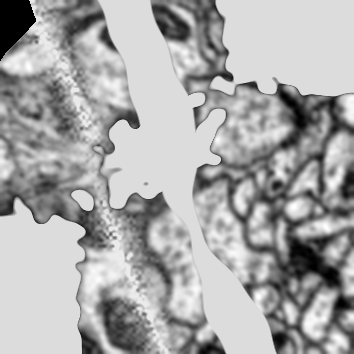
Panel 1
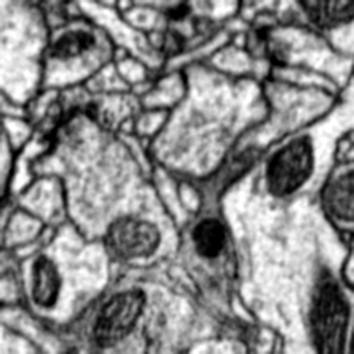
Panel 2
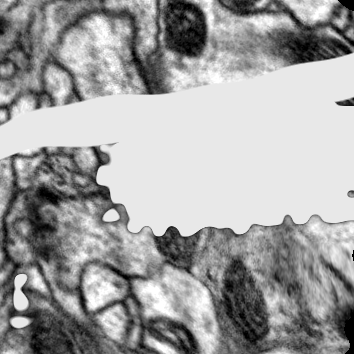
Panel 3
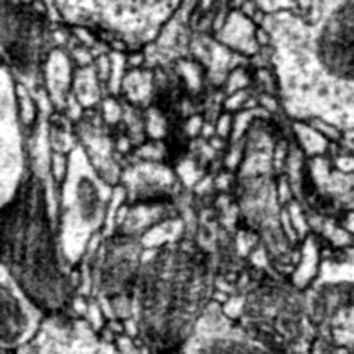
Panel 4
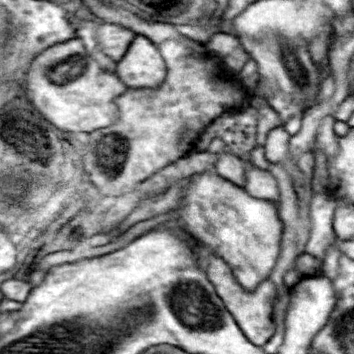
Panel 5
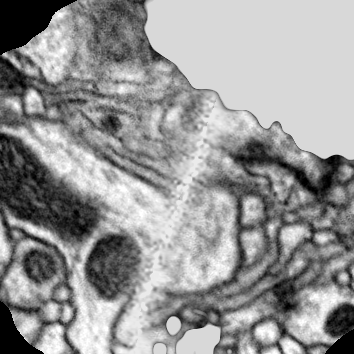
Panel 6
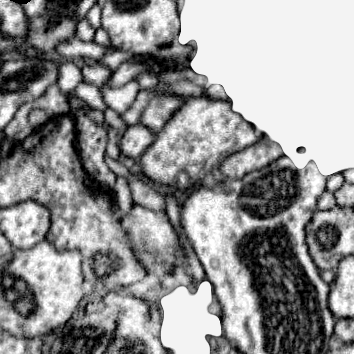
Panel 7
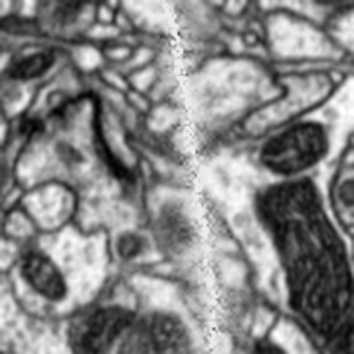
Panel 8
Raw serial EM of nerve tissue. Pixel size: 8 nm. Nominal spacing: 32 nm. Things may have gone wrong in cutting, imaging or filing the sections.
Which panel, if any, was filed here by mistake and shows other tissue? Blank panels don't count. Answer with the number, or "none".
4

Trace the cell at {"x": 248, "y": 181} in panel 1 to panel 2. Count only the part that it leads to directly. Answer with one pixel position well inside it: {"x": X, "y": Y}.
{"x": 151, "y": 121}

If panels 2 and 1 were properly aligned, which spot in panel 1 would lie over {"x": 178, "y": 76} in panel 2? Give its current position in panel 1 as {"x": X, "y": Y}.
{"x": 268, "y": 249}

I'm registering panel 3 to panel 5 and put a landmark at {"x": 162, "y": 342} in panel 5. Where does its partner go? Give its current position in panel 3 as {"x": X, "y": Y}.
{"x": 227, "y": 8}

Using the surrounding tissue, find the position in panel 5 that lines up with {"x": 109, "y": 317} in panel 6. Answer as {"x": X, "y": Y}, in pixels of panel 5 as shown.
{"x": 239, "y": 338}

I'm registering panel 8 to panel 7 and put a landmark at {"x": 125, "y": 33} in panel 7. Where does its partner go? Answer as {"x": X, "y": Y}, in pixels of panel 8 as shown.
{"x": 147, "y": 13}

